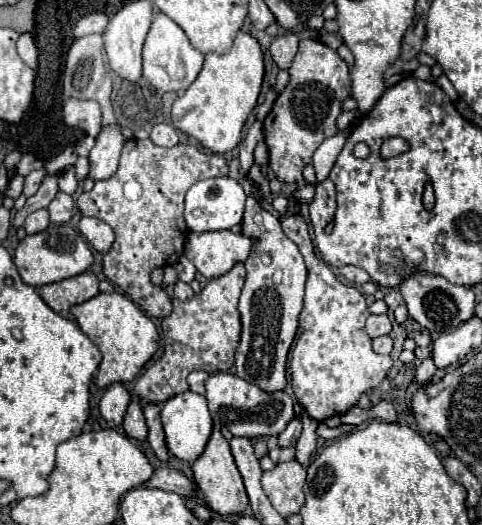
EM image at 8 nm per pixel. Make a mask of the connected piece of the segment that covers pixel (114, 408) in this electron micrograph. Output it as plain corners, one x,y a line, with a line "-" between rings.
113,383
105,391
105,395
99,401
99,409
101,409
101,415
105,417
105,421
109,423
109,427
117,427
123,423
123,415
127,411
129,399
131,399
131,395
123,387
123,383

